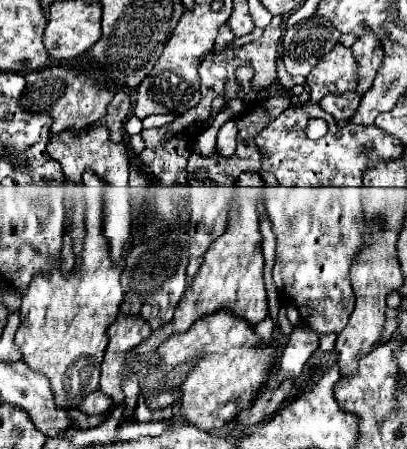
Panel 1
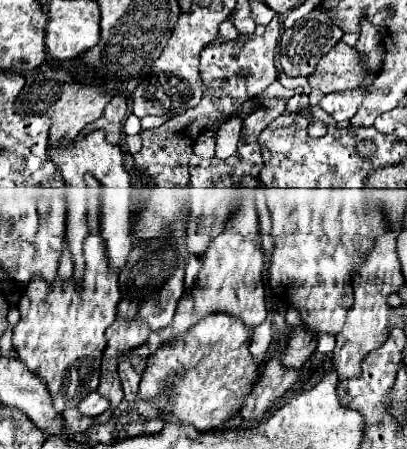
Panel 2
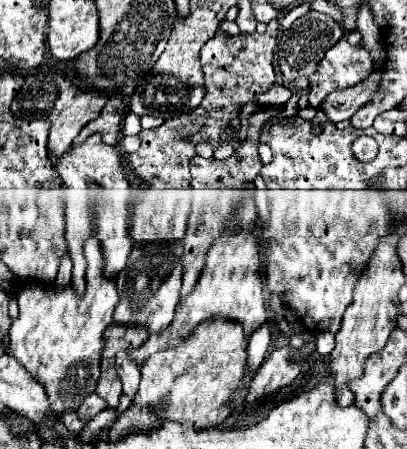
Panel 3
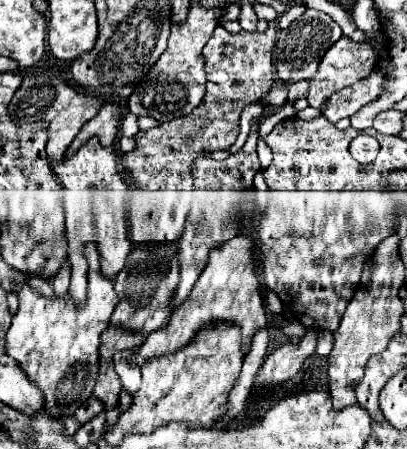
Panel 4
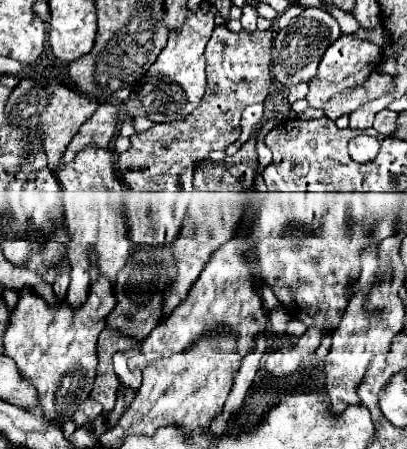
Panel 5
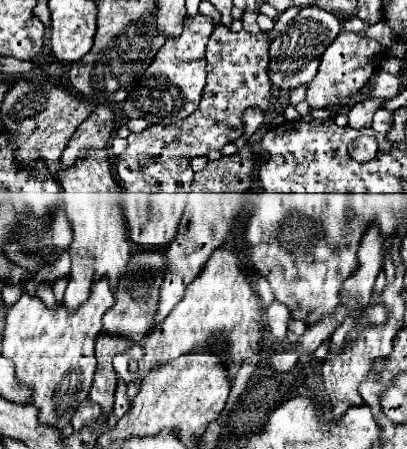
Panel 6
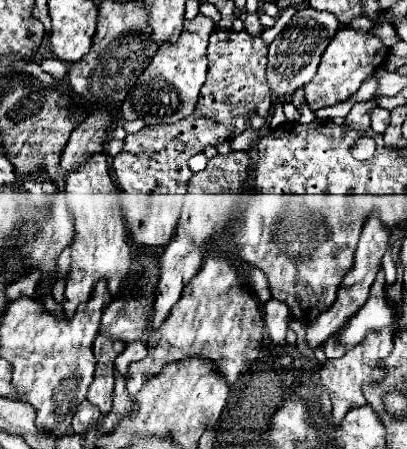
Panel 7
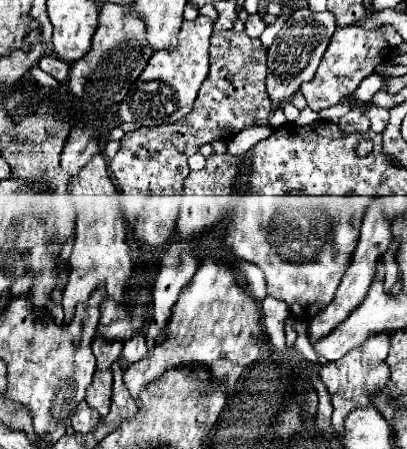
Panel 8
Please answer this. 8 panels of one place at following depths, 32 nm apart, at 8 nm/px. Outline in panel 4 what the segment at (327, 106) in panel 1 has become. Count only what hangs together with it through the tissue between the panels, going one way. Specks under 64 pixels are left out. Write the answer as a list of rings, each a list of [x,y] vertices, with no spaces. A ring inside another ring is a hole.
[[[378,68],[364,80],[356,82],[354,86],[342,88],[338,92],[334,92],[326,104],[322,106],[322,114],[330,120],[330,122],[338,122],[342,118],[350,118],[358,108],[362,108],[368,100],[376,98],[378,94],[382,94],[386,76],[378,72]]]

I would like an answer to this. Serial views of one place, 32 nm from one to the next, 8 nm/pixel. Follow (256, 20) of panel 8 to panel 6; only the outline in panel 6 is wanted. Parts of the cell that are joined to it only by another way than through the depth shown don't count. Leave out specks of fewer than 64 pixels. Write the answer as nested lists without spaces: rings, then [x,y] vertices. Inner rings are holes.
[[[244,8],[244,16],[242,16],[242,26],[246,32],[250,34],[256,34],[260,28],[256,24],[256,18],[258,18],[258,12],[256,10],[250,10],[250,8]]]

